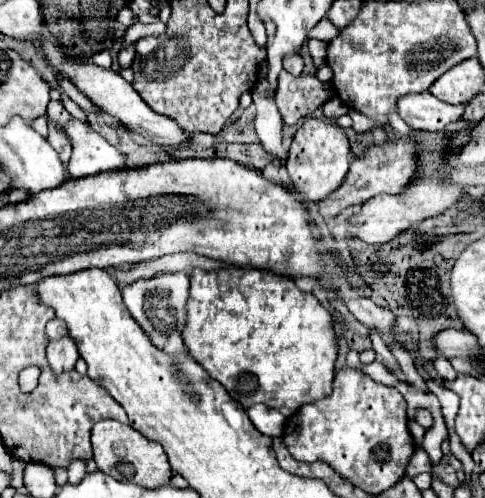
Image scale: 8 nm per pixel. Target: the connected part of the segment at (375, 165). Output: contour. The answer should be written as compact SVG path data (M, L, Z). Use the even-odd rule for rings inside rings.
M400 138L394 142L386 142L384 146L372 146L370 150L366 150L364 158L352 160L350 172L344 180L344 184L332 192L332 196L328 196L326 200L320 200L320 212L322 216L326 216L326 220L338 216L342 210L346 210L348 206L366 202L382 192L386 194L396 194L396 192L404 192L404 186L414 178L416 174L416 156L414 156L414 138Z

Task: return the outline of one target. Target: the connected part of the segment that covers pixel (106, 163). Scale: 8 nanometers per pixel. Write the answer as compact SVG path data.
M70 120L66 134L72 140L72 158L68 162L70 178L84 178L108 170L128 168L126 156L102 138L88 122Z

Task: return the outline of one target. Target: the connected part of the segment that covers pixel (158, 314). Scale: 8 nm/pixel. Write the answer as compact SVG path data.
M166 272L164 276L154 276L152 280L136 280L122 288L124 304L130 316L148 334L150 342L166 354L188 354L182 342L182 330L186 326L186 300L188 300L190 278L184 272Z

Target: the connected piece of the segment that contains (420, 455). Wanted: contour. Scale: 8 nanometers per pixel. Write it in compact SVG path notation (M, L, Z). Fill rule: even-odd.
M420 448L420 450L416 450L416 452L412 454L412 458L410 458L408 466L406 466L406 474L404 474L404 476L414 478L414 476L420 474L420 472L430 472L430 468L432 468L430 458L428 458L428 454Z

